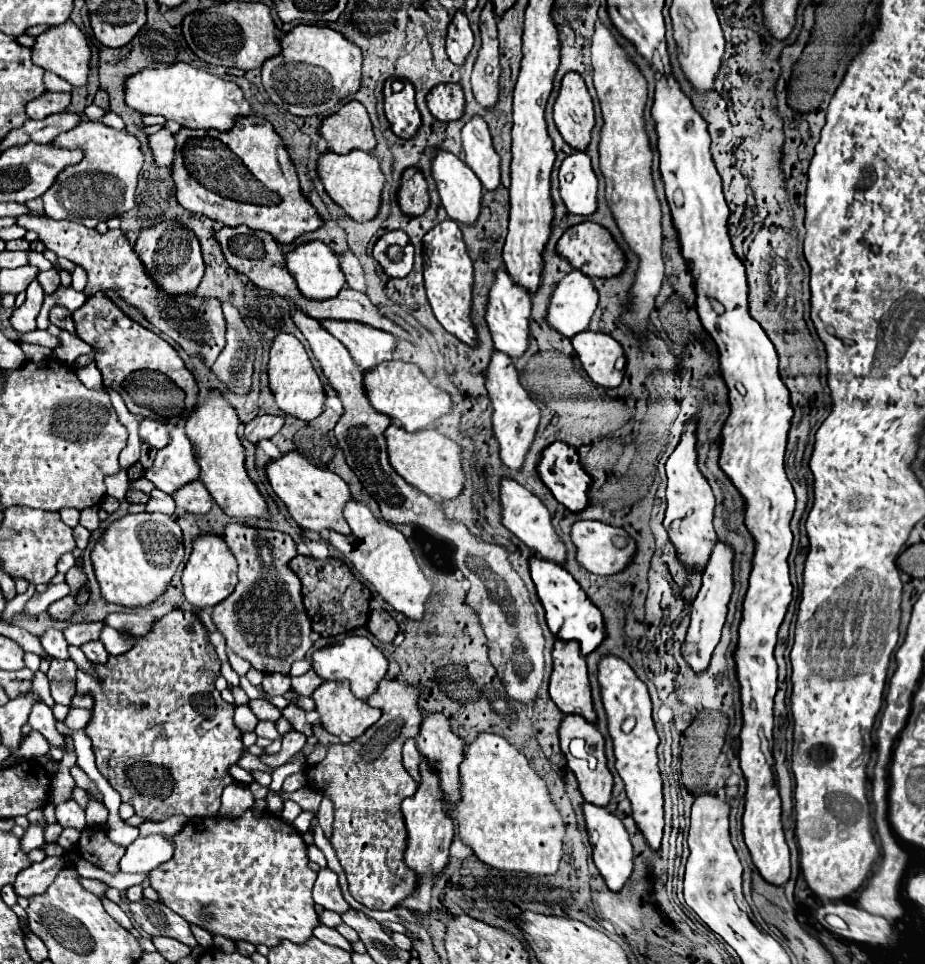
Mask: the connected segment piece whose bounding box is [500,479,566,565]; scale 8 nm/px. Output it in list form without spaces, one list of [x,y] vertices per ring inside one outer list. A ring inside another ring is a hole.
[[[502,479],[500,497],[502,497],[504,527],[510,529],[518,539],[522,539],[536,557],[540,557],[544,561],[552,561],[556,565],[564,565],[566,563],[566,545],[554,531],[552,517],[550,517],[550,511],[546,509],[546,505],[538,497],[534,497],[528,489],[524,489],[520,483],[516,483],[512,479]]]

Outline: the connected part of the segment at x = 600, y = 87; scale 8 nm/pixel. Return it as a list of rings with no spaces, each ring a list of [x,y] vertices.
[[[598,19],[592,35],[592,67],[598,101],[602,107],[604,127],[600,135],[600,169],[606,179],[606,199],[616,217],[616,223],[624,235],[624,241],[640,257],[636,281],[630,289],[632,303],[622,315],[636,335],[646,331],[648,317],[654,309],[654,299],[664,279],[662,261],[662,211],[652,179],[652,149],[646,133],[644,107],[648,101],[648,83],[640,69],[630,61],[628,53],[618,45],[612,31]]]

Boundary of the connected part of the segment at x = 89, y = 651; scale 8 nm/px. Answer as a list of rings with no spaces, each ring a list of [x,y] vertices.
[[[100,641],[96,643],[84,643],[82,651],[86,653],[86,657],[92,661],[92,663],[106,663],[108,661],[108,651],[104,649],[104,645]]]

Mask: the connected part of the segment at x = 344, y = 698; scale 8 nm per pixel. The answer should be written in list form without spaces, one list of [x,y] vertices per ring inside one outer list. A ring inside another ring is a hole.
[[[324,681],[314,691],[312,699],[316,701],[316,711],[320,713],[324,729],[332,735],[344,733],[356,739],[382,715],[380,709],[356,699],[344,681]]]

